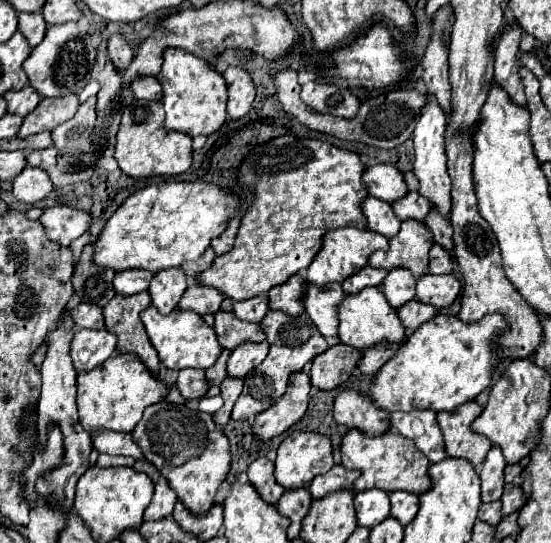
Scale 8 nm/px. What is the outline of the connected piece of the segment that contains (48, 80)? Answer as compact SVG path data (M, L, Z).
M77 23L53 25L47 29L45 39L33 47L31 55L25 59L23 69L29 77L29 85L41 97L65 97L69 93L79 93L91 81L91 69L95 63L95 47L87 33L81 33Z

